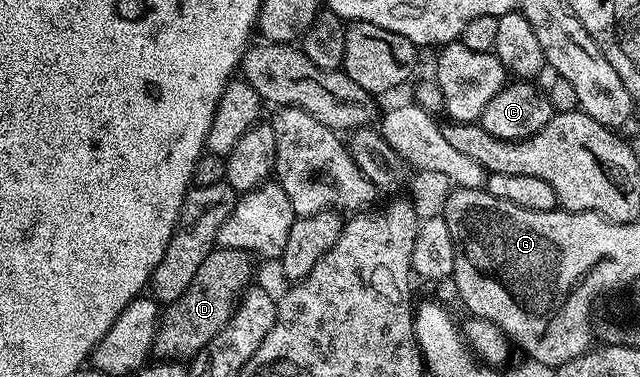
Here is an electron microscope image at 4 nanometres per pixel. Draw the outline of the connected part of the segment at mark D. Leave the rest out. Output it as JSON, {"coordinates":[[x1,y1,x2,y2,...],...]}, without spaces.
{"coordinates":[[218,245,211,253,207,253,207,258,204,259,203,265,199,265,199,273,195,273,195,281,191,281,187,293,183,293,183,297,179,297,164,308,159,319,157,339,153,342,152,354,161,361,189,361,193,356,198,355,209,344,211,337,215,337,215,333,219,333,219,329,223,329,223,325,231,321,239,301,254,282,253,262,255,262,254,256,243,249]]}

